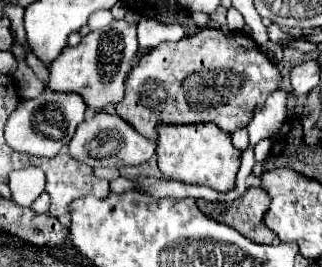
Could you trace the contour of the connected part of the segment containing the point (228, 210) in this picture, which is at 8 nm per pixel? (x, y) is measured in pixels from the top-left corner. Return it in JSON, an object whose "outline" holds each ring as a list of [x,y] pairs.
{"outline":[[[249,189],[249,191],[245,191],[239,199],[235,199],[235,201],[205,201],[205,199],[199,199],[197,201],[197,207],[207,215],[207,217],[211,217],[211,219],[215,219],[215,221],[219,221],[219,223],[225,223],[225,225],[229,225],[229,227],[233,227],[233,229],[237,229],[243,237],[247,237],[247,239],[251,239],[251,241],[255,241],[255,243],[273,243],[275,241],[275,233],[265,225],[265,221],[263,221],[263,217],[265,217],[265,213],[267,213],[267,209],[269,209],[269,195],[263,191],[263,189]]]}

